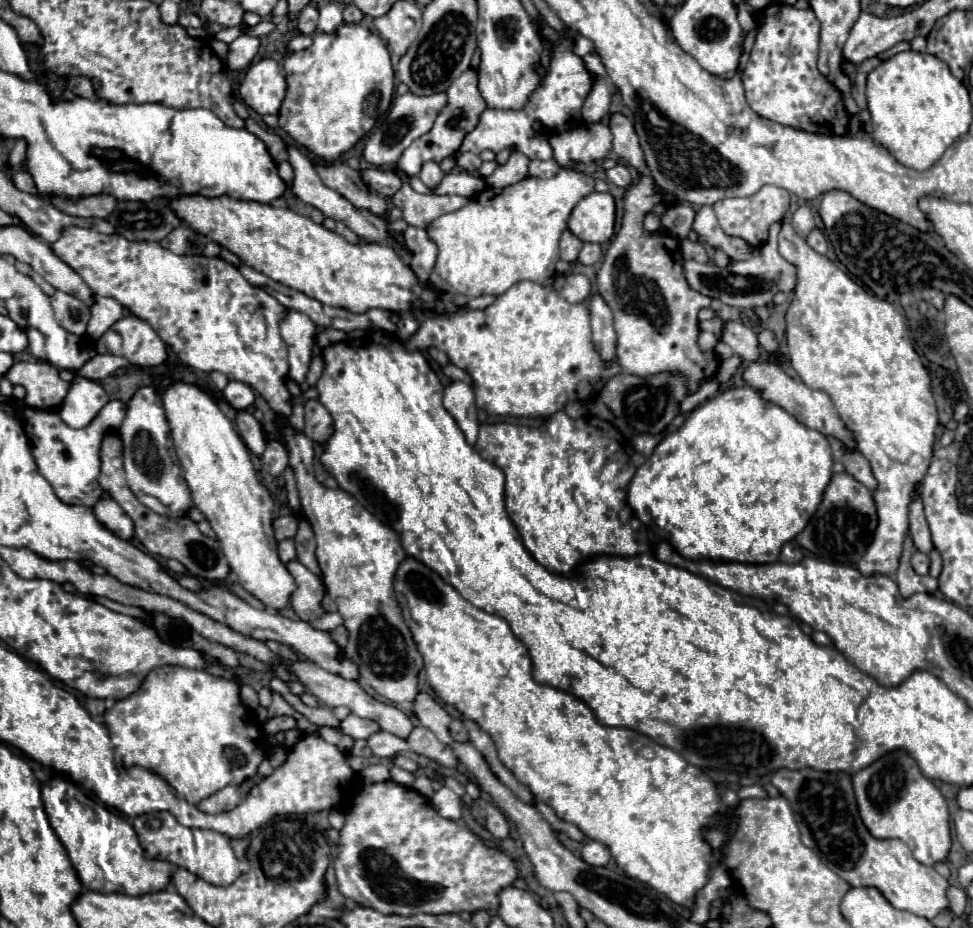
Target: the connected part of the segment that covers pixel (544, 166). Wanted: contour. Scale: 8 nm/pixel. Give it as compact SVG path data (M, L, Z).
M548 159L548 161L532 161L530 163L530 175L532 177L552 177L560 171L562 167L554 161L554 159Z

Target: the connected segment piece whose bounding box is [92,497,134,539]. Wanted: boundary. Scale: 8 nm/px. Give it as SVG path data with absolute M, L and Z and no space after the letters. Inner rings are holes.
M102 497L94 503L94 515L96 519L108 527L114 535L118 535L120 539L130 539L134 535L134 523L130 517L126 517L126 513L122 511L122 507L112 499L112 497Z

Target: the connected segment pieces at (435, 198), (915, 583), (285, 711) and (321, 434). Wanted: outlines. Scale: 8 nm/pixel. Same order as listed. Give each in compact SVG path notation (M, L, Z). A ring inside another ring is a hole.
M398 167L394 171L402 179L402 187L400 187L400 191L396 191L396 195L392 195L390 201L402 211L404 221L412 227L424 229L440 215L450 213L450 211L458 211L460 207L464 207L468 203L468 199L464 199L460 195L434 195L434 193L422 195L422 193L416 193L410 187L410 177L404 175L404 171L400 171Z
M906 537L904 541L904 551L902 551L902 557L900 557L900 567L896 571L896 583L898 583L898 589L904 597L910 597L914 593L936 593L938 591L938 579L926 575L916 575L916 571L910 567L910 557L912 553L916 551L916 547L912 547L912 539Z
M272 691L272 705L268 707L268 717L276 717L276 715L292 715L294 707L276 691Z
M318 401L306 403L306 429L304 431L317 443L324 443L326 437L332 433L332 417Z

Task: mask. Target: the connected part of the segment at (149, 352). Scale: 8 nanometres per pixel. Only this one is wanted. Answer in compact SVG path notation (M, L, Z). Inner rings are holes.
M128 315L116 321L112 327L124 339L120 355L128 363L154 367L166 359L166 345L160 341L156 331L146 321L136 319L134 315Z

